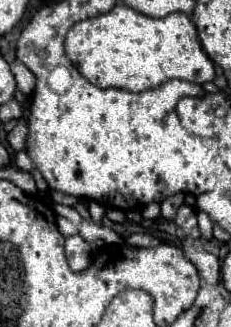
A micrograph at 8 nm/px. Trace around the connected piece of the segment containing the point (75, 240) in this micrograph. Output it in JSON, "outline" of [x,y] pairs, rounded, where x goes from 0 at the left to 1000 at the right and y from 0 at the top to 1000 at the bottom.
{"outline":[[[346,719],[286,725],[286,786],[320,829],[355,829],[398,798],[398,761],[390,743],[372,743]]]}

